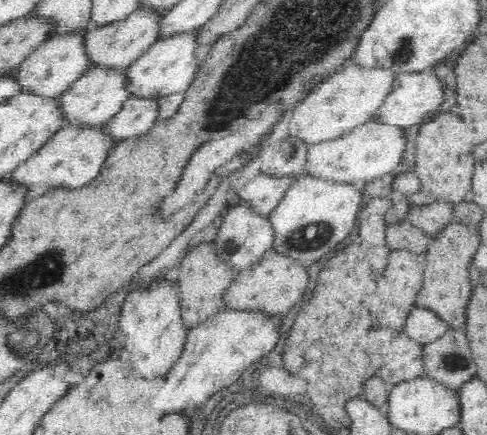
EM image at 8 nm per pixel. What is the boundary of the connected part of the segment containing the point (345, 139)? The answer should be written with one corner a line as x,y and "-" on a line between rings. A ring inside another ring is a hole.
374,120
349,129
338,138
322,141
307,147
304,173
328,183
369,183
391,172
402,158
406,145
405,130
399,126
378,124

